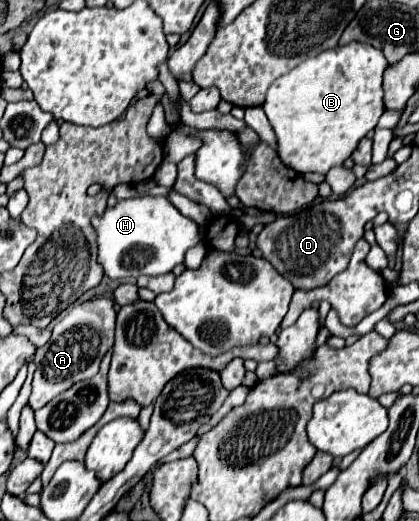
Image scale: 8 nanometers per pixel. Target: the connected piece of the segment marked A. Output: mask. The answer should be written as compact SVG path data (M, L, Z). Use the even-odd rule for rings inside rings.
M96 298L82 304L76 304L52 330L50 342L38 348L36 352L36 374L32 380L32 410L42 408L46 402L68 390L72 384L84 378L92 378L98 372L102 356L114 344L114 326L116 326L116 310L114 302L108 298Z

